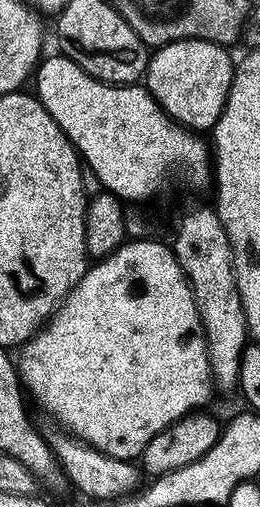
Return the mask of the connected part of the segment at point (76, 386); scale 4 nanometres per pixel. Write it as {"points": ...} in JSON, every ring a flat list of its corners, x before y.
{"points":[[146,238,146,239,130,239,128,242,121,245,120,248,117,248,110,256,105,257,103,260,96,261,92,266,86,267,85,273,81,281,75,285,72,290,69,292,68,296,65,297,64,302,57,307,56,312,49,317,45,322,45,326,40,328,35,335,29,339,29,343,24,345,20,349,21,360,19,356,19,375,21,377,21,383,23,385,24,391,37,399,37,404,46,412,49,416,54,416,52,418,61,428,68,432,71,436,77,437,82,440,83,443,90,444,91,447,97,448,99,451,102,451,105,455,114,456,116,459,136,461,141,455,141,451,144,450,147,445,151,442,151,438,155,438,159,435,160,432,165,431,170,424,176,422,176,420,181,419,183,416,190,415,198,410,204,409,206,406,205,403,212,398,213,392,215,393,215,385,213,382,213,375,211,374,211,366,209,365,209,355,207,354,207,346,205,345,205,331,201,325,201,319,199,318,199,310,197,309,197,303,193,297,193,291,189,285,189,280,185,276,185,271,179,266,177,261,177,255,173,252,172,247,168,243,160,244,159,241,155,240,156,238]]}

